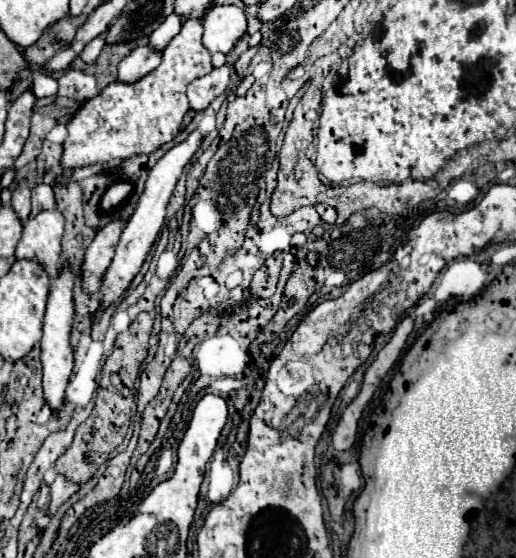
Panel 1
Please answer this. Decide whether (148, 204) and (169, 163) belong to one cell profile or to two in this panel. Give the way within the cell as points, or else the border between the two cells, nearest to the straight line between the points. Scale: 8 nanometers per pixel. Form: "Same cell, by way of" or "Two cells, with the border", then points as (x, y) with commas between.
Same cell, by way of (160, 184)

